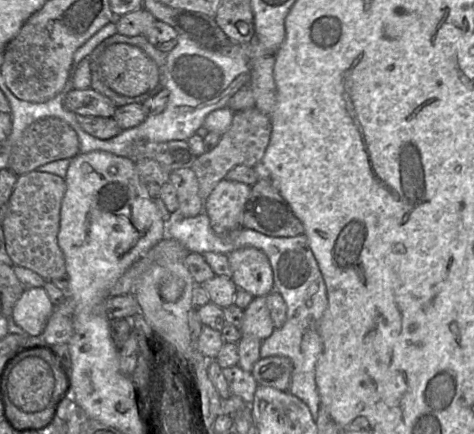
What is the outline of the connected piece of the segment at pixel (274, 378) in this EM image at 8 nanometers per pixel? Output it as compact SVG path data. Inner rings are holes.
M284 356L260 358L253 366L252 376L258 385L270 386L287 391L290 383L293 365Z

